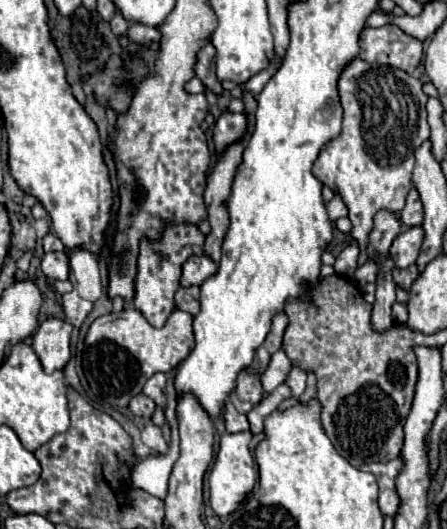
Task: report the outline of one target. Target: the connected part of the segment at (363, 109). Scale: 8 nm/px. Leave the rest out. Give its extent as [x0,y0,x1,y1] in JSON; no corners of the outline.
[312,58,428,264]

